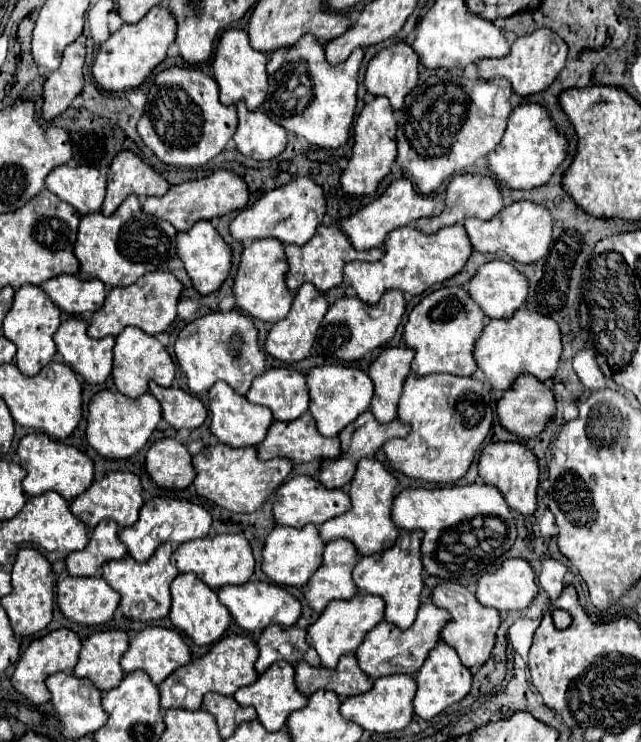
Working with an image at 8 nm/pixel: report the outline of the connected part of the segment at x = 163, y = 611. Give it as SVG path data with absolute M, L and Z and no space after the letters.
M162 543L146 563L138 563L130 555L104 563L102 577L122 595L120 609L128 619L154 621L154 619L164 619L168 615L168 611L170 611L170 583L180 573L170 563L172 551L174 551L174 547L170 543Z

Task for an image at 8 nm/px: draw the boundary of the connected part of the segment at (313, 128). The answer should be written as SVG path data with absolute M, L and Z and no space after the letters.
M310 33L286 49L276 49L268 61L268 97L260 107L286 131L308 139L312 145L336 149L346 145L350 127L356 115L358 71L364 49L354 53L342 65L330 65L324 55L324 45Z

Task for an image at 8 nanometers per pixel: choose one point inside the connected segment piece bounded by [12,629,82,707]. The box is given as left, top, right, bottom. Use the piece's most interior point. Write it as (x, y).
(58, 651)

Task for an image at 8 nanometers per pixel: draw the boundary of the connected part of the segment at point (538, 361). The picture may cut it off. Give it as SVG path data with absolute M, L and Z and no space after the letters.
M526 307L518 309L512 319L490 319L474 347L478 367L486 373L486 379L490 381L492 389L500 391L506 391L510 383L514 383L514 379L522 373L532 373L540 381L554 377L560 355L562 355L562 333L558 323Z

